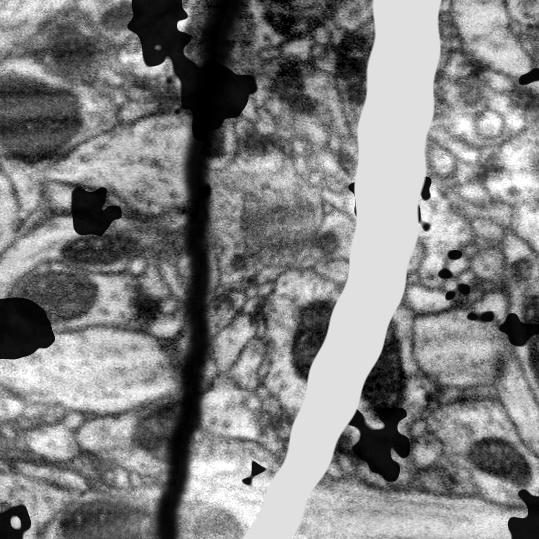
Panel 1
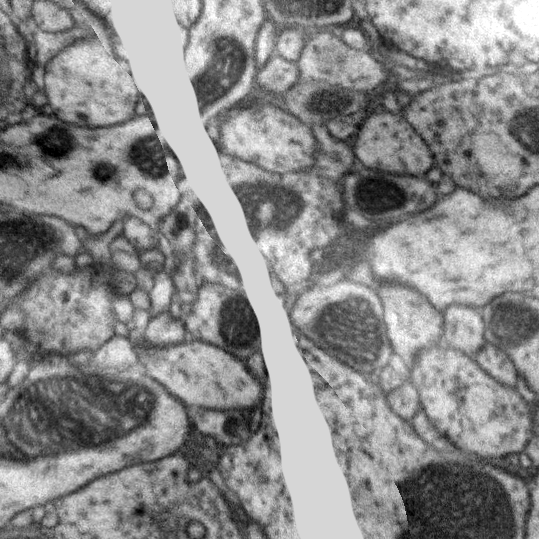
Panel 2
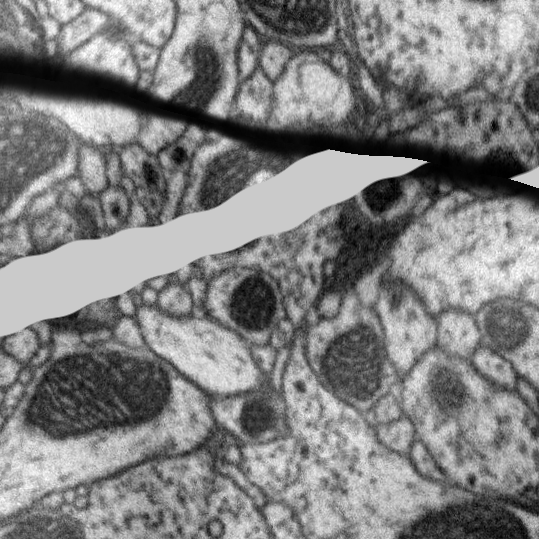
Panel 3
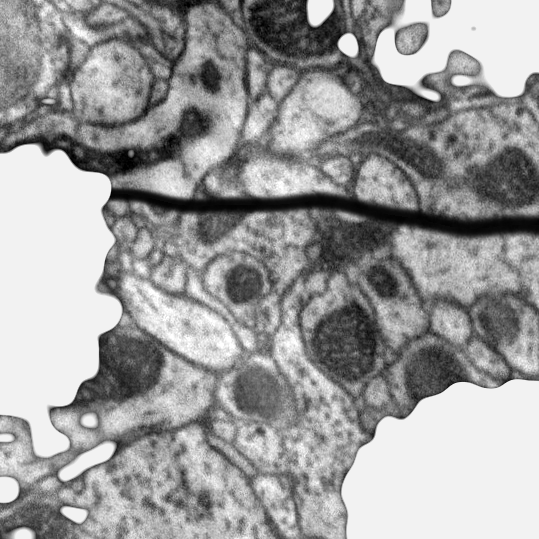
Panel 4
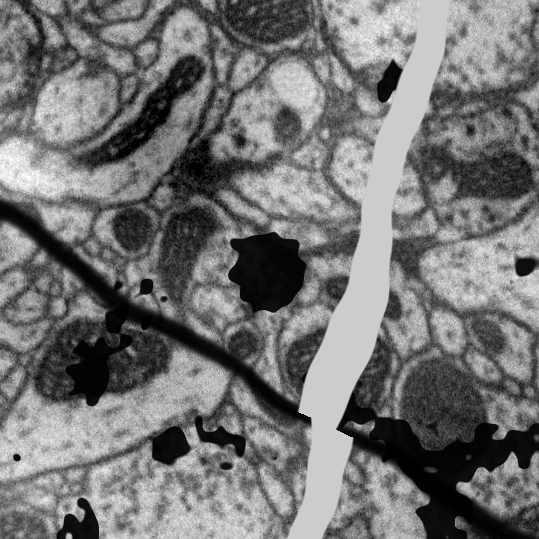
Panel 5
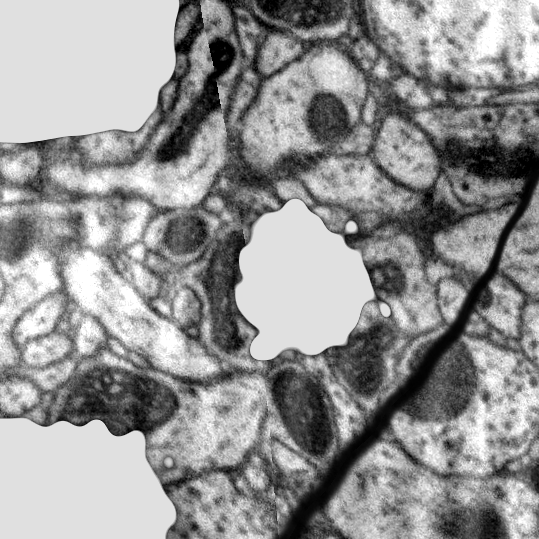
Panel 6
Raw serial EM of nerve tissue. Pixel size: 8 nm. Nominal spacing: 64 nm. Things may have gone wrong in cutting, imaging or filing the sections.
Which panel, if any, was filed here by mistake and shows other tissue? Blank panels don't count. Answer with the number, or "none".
1

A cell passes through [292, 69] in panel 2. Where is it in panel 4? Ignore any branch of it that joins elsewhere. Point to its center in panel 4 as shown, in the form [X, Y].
[263, 113]

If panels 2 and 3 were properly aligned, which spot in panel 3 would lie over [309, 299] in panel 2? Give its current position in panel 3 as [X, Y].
[315, 330]

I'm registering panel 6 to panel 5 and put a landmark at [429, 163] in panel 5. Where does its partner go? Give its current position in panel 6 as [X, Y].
[440, 144]

